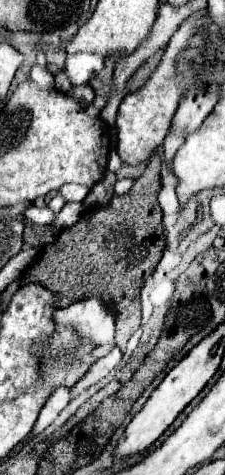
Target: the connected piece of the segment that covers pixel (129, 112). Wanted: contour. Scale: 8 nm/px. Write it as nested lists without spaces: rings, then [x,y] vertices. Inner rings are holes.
[[[164,58],[162,64],[156,68],[156,72],[148,78],[148,82],[140,90],[128,94],[118,108],[118,116],[116,116],[118,146],[116,148],[124,164],[136,166],[148,160],[150,154],[164,142],[180,98],[182,98],[182,90],[174,82],[174,58]]]

